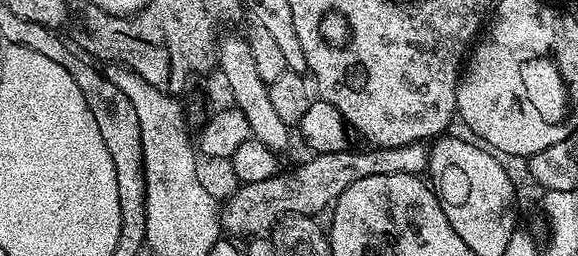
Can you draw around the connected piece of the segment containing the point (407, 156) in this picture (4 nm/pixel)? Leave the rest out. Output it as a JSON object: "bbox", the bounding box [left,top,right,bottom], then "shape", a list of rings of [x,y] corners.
{"bbox":[222,141,430,239],"shape":[[[414,141],[408,145],[367,147],[364,153],[354,153],[351,147],[346,147],[340,153],[316,153],[308,157],[308,161],[288,181],[282,181],[282,176],[276,175],[261,183],[240,184],[239,190],[227,202],[222,202],[222,232],[231,239],[253,239],[266,234],[272,228],[273,222],[284,215],[319,215],[322,209],[330,210],[335,200],[349,187],[353,187],[357,179],[373,175],[418,177],[428,172],[430,163],[428,146],[422,141]]]}

